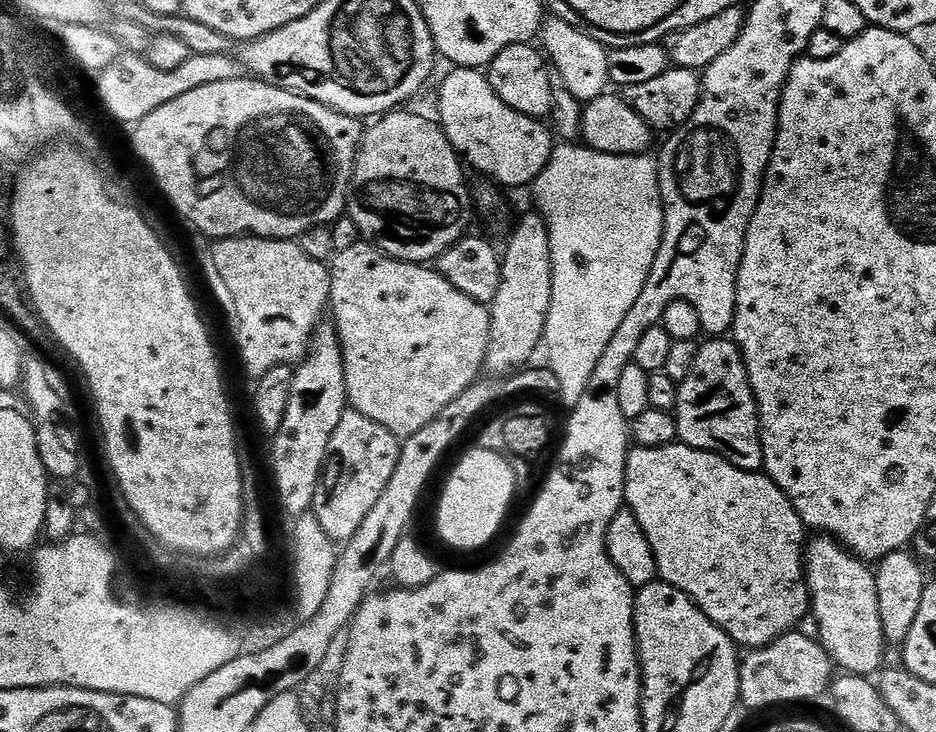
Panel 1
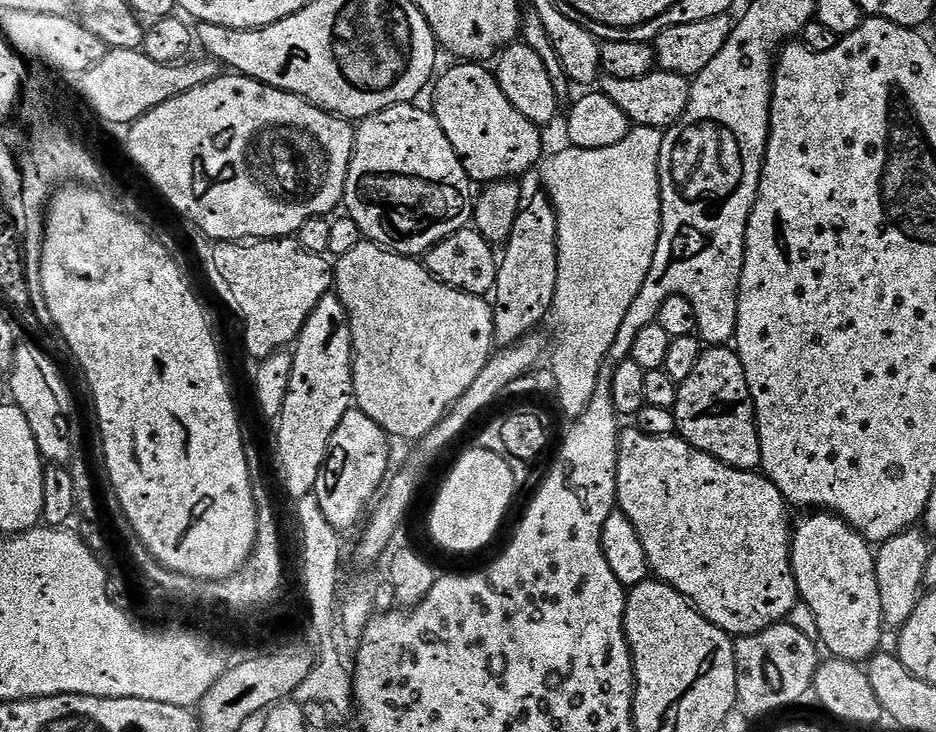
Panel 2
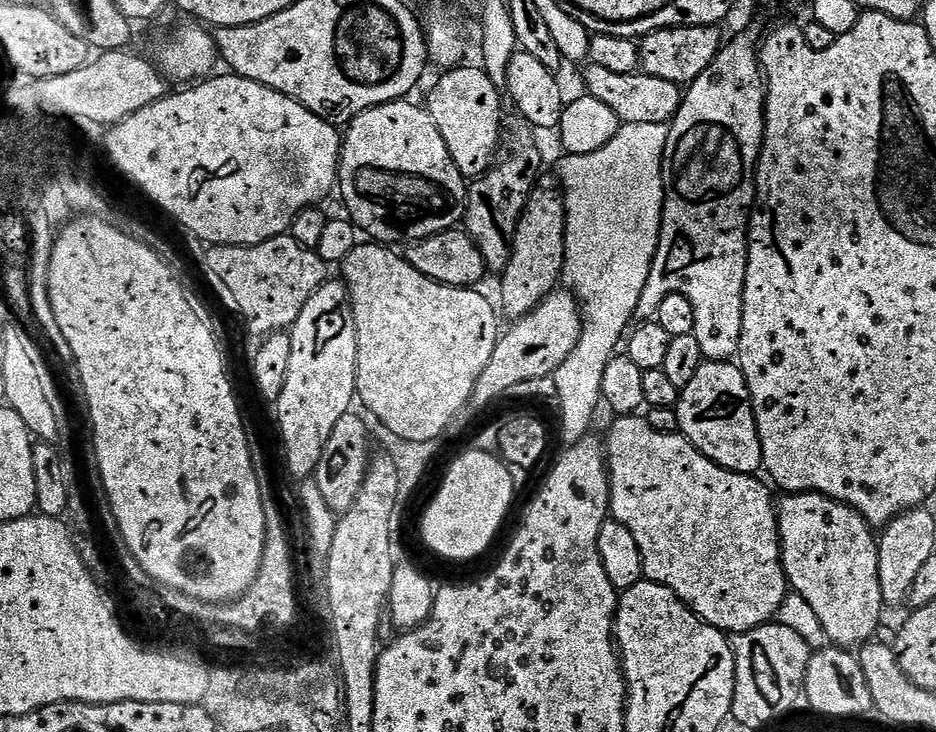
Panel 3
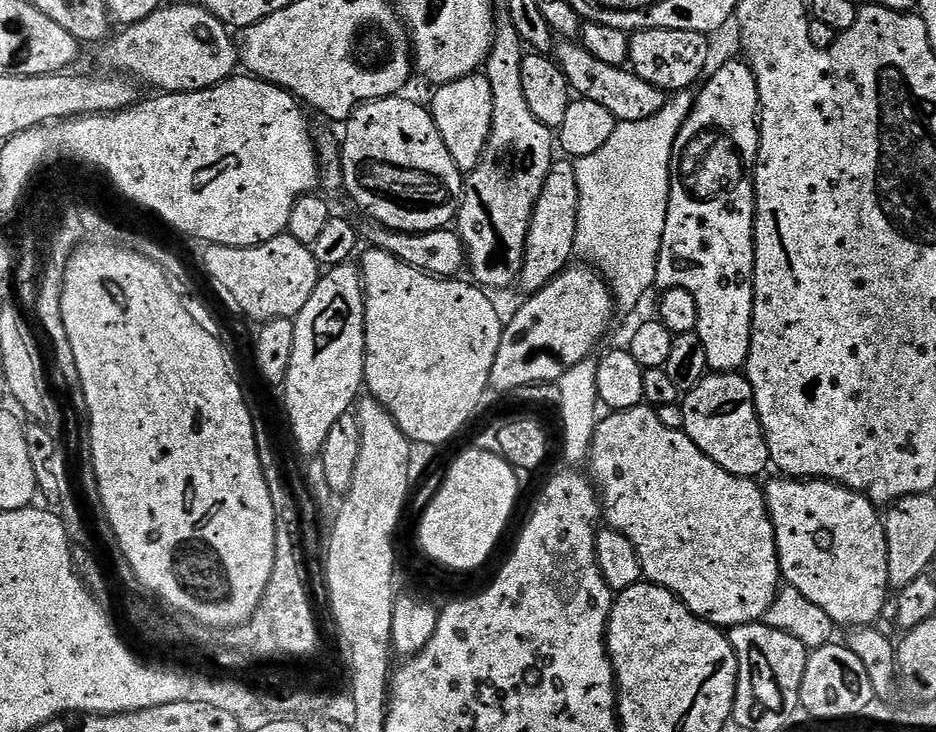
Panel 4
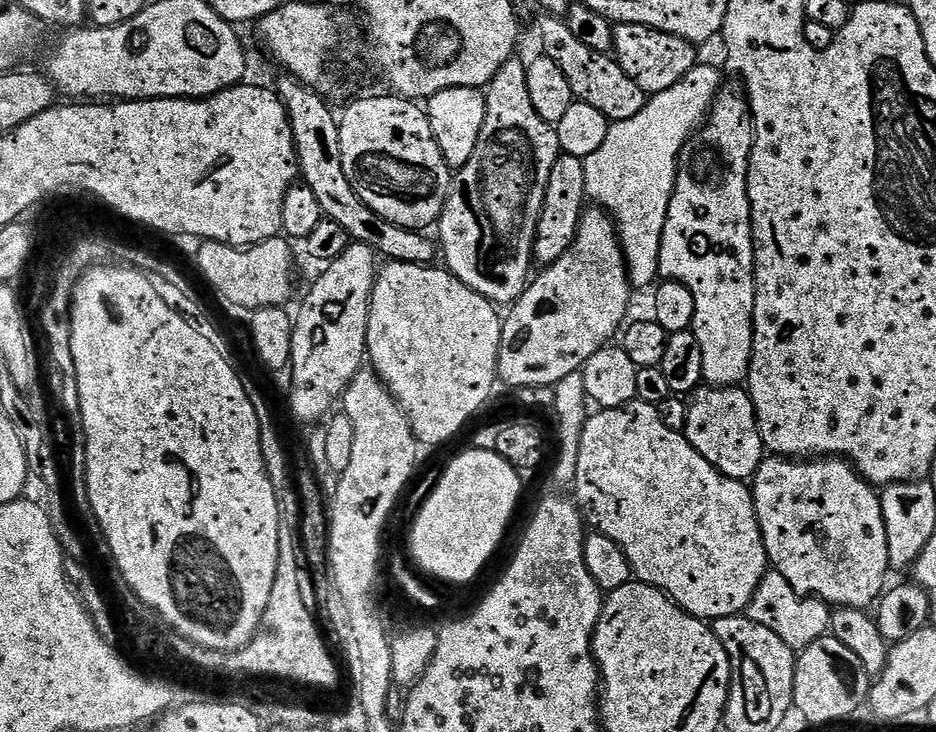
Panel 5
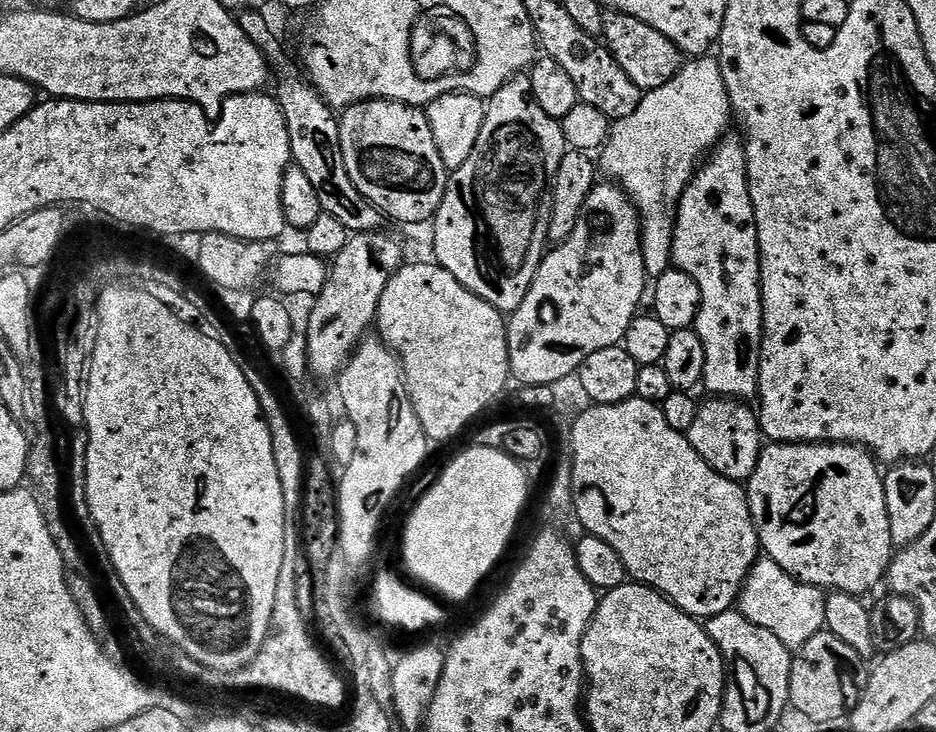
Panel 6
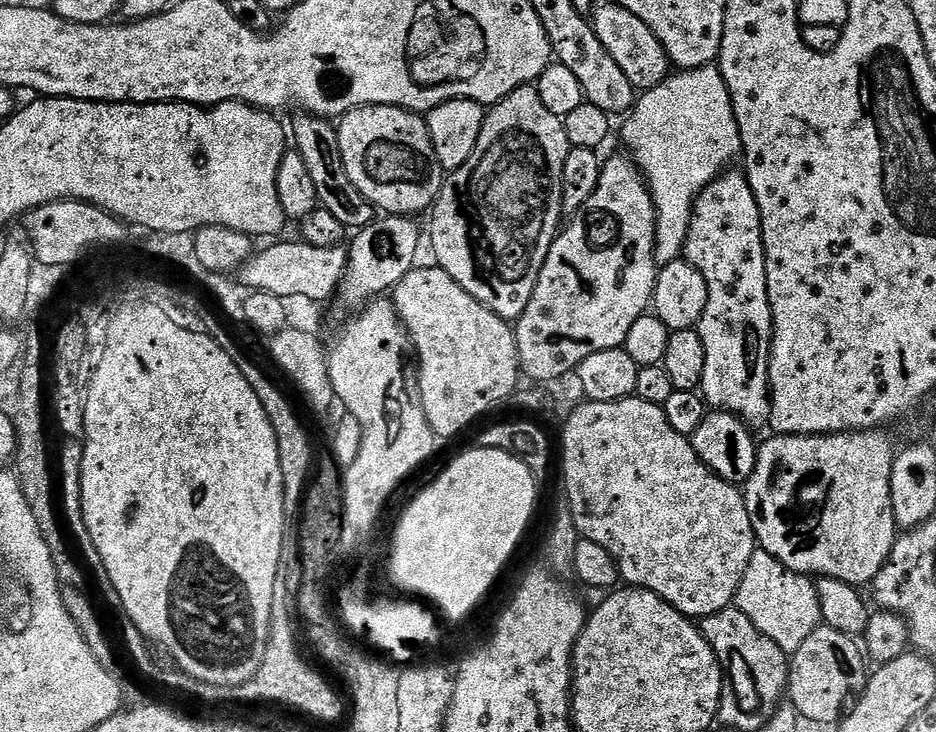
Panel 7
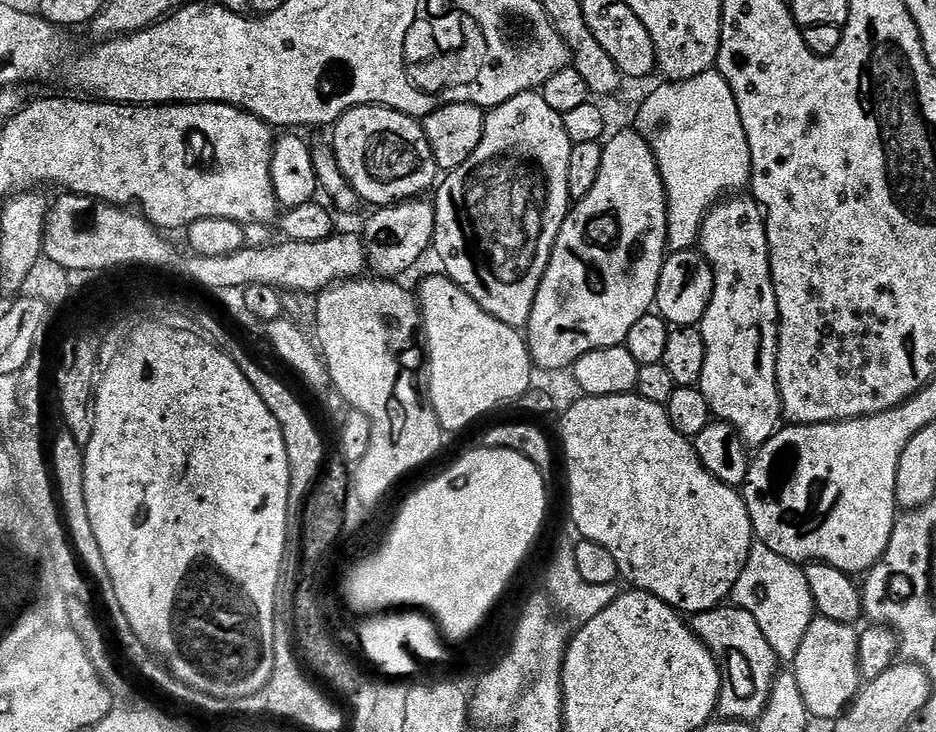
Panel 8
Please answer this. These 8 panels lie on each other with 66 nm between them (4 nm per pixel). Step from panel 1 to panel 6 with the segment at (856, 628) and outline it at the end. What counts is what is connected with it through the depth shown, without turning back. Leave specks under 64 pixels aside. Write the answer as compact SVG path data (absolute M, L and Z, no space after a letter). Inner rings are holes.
M769 443L760 453L754 474L746 481L746 491L763 555L796 580L829 593L845 592L864 598L887 577L894 555L890 514L886 510L881 465L867 448L859 444Z

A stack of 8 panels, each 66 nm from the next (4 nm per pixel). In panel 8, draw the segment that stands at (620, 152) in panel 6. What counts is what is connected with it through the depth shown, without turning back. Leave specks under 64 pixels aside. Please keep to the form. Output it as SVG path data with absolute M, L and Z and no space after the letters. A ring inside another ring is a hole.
M709 70L689 80L664 82L664 85L661 83L642 104L634 128L652 148L665 186L665 198L668 200L667 247L672 252L695 249L700 239L700 228L704 225L709 210L721 198L737 190L747 189L752 179L750 144L746 142L746 130L742 130L738 102L734 102L734 94L726 78L722 78L719 70Z

